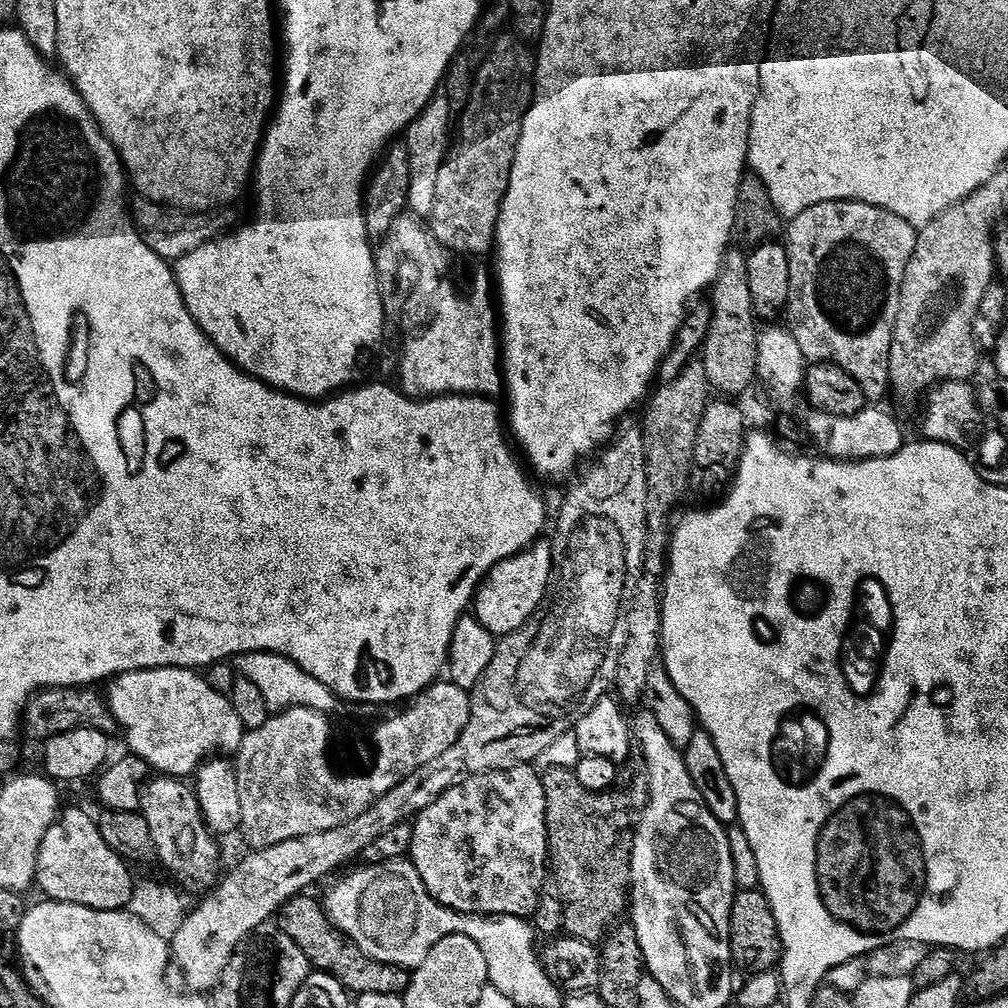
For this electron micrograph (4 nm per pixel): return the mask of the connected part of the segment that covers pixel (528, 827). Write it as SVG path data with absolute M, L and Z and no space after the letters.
M518 764L514 768L500 768L497 772L477 772L475 776L469 776L460 784L455 784L446 794L442 794L426 810L422 810L416 817L412 827L412 850L410 859L418 874L422 874L422 882L426 882L426 890L442 906L453 908L456 912L475 914L478 916L490 916L499 918L502 916L518 916L521 918L535 917L539 910L540 902L546 893L544 879L550 876L550 849L548 846L548 807L546 806L546 790L541 773L535 772L535 767Z

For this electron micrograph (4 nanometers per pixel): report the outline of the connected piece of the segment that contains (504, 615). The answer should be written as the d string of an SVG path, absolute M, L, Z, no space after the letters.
M537 542L517 556L494 565L484 577L474 597L474 615L486 626L486 630L497 637L503 638L517 632L541 611L554 580L554 548L552 552L551 546L544 543Z

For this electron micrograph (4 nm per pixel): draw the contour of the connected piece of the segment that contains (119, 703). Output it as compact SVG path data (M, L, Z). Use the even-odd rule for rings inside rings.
M155 668L127 672L115 677L110 687L112 689L106 692L106 699L117 725L121 729L124 727L124 736L128 739L127 751L145 760L157 773L177 778L191 777L209 758L217 754L232 754L228 752L236 752L239 748L241 751L245 743L246 729L231 699L209 683L199 671L190 668Z

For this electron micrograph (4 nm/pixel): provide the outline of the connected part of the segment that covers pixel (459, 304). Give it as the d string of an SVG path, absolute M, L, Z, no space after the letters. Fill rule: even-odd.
M484 272L472 280L472 289L465 296L453 294L436 311L432 323L415 333L416 337L400 356L400 378L403 391L413 398L429 396L499 397L506 381L502 371L502 328L498 323L498 308L494 303L494 284Z

